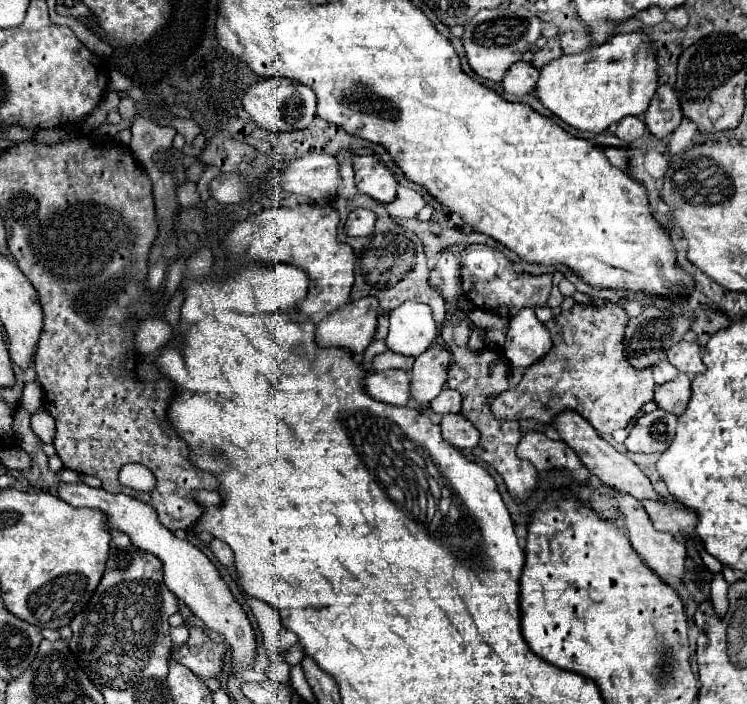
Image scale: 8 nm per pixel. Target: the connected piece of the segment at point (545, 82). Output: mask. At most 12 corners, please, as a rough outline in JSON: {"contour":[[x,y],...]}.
{"contour":[[643,31],[563,55],[537,97],[601,133],[643,115],[659,85]]}

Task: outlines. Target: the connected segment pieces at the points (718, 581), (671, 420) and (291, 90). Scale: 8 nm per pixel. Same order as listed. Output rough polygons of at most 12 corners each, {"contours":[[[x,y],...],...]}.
{"contours":[[[722,573],[715,574],[710,583],[710,598],[719,615],[727,612],[729,584]],[[655,409],[625,439],[635,453],[663,453],[679,415]],[[287,77],[245,91],[243,109],[261,129],[305,129],[317,97]]]}

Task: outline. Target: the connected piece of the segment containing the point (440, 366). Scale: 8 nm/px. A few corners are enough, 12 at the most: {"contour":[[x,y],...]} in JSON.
{"contour":[[431,345],[411,369],[411,397],[421,409],[445,381],[451,353]]}

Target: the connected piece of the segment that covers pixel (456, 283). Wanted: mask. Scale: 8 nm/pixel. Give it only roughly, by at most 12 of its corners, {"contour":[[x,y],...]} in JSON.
{"contour":[[443,249],[429,283],[447,303],[463,295],[461,265]]}

